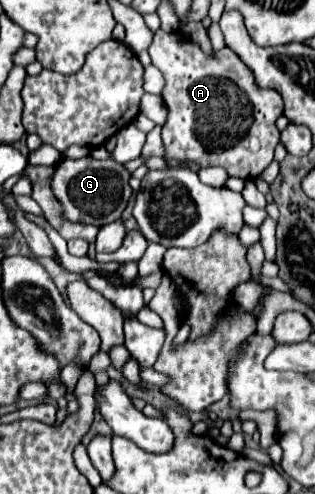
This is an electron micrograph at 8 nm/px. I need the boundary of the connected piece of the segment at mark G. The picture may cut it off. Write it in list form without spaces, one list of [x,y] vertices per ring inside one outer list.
[[[90,156],[80,160],[62,160],[56,164],[56,174],[52,178],[52,190],[60,204],[64,204],[64,216],[72,222],[84,222],[102,226],[118,220],[132,196],[130,188],[132,174],[116,160],[94,160]]]

